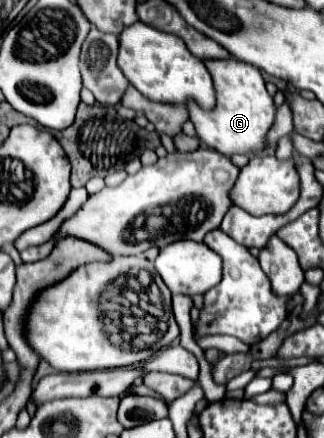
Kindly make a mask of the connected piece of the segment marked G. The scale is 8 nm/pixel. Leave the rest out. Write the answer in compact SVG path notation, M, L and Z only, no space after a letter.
M236 58L228 60L204 60L216 92L216 106L212 110L200 108L194 100L188 100L190 120L196 126L198 138L212 146L214 150L232 156L232 154L252 154L264 148L264 136L274 124L276 108L272 96L266 92L264 78L254 66L240 62Z

